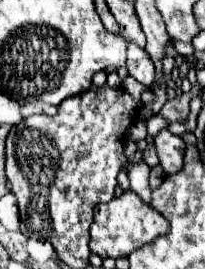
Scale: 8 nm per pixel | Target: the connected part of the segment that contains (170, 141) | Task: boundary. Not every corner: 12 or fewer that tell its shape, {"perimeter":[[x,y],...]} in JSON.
{"perimeter":[[162,129],[154,137],[164,171],[178,173],[186,143]]}

